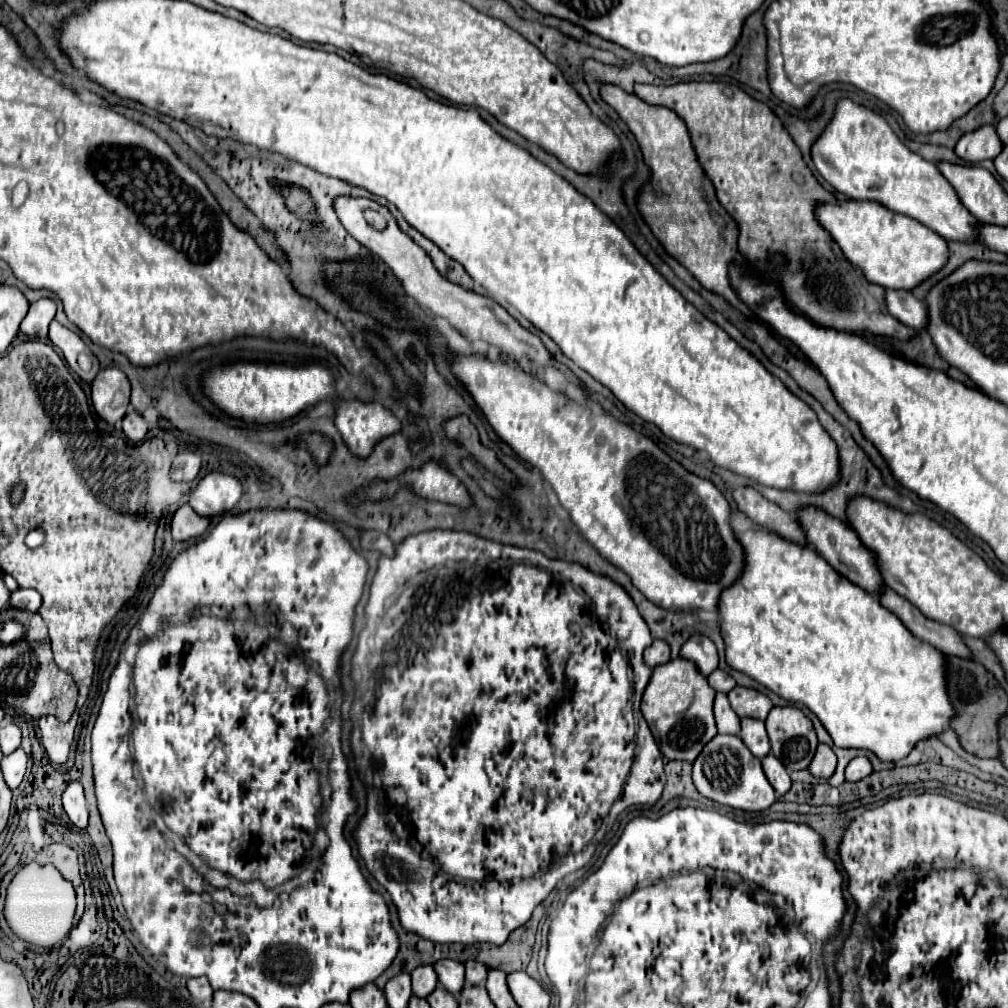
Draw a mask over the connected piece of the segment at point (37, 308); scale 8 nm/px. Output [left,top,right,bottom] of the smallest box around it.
[21,299,57,341]

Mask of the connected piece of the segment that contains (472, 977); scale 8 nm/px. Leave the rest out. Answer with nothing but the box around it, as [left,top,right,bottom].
[465,961,487,985]

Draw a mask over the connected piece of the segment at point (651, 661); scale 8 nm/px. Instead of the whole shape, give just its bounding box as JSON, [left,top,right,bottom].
[645,639,669,669]

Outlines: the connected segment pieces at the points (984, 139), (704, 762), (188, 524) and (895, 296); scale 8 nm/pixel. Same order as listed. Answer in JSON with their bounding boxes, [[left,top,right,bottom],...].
[[955,125,1003,163],[693,735,775,811],[171,505,209,541],[885,291,929,329]]

